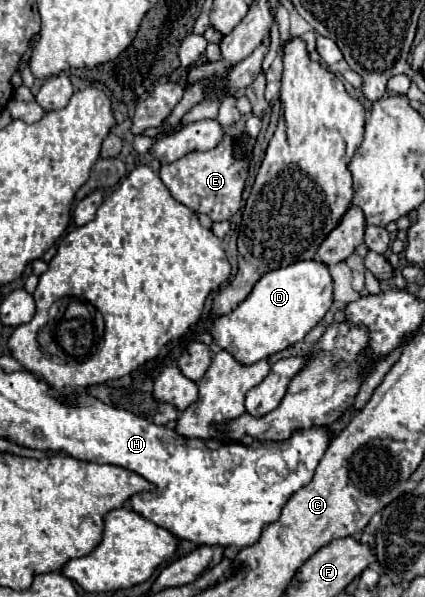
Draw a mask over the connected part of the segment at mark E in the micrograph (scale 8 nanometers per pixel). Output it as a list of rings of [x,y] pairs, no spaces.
[[[226,133],[214,149],[204,153],[188,153],[170,165],[164,165],[160,169],[160,177],[178,203],[190,207],[194,213],[208,215],[212,221],[228,221],[242,207],[248,167],[250,155],[238,149],[236,139]]]

